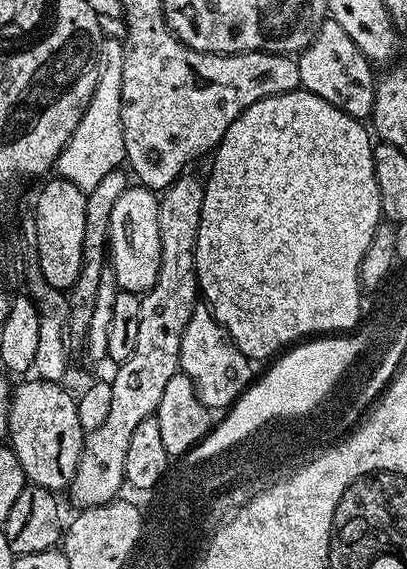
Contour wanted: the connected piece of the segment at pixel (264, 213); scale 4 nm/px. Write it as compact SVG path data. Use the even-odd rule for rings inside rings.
M296 90L288 93L280 93L276 97L264 97L264 101L256 101L256 105L252 105L248 109L244 109L244 113L240 113L240 117L236 117L236 121L232 121L232 125L228 125L228 129L224 133L224 137L216 150L213 152L212 160L214 164L210 167L210 176L205 176L204 186L204 205L200 213L200 229L196 237L196 273L198 274L198 289L201 298L207 307L213 311L214 316L226 326L228 333L232 337L232 341L237 347L244 352L247 359L257 361L257 359L266 359L277 356L283 349L289 348L291 345L297 344L299 341L305 340L307 337L318 337L323 333L350 333L353 332L354 326L359 326L360 320L364 315L364 291L360 286L358 278L358 270L362 264L364 257L364 249L368 249L368 241L372 241L372 237L376 233L376 229L380 226L382 219L382 210L380 209L380 189L376 185L376 173L374 172L374 143L372 142L371 132L368 130L367 124L361 119L353 119L348 117L348 113L344 113L340 109L336 109L336 105L328 105L328 101L324 101L320 97L316 97L311 91Z

